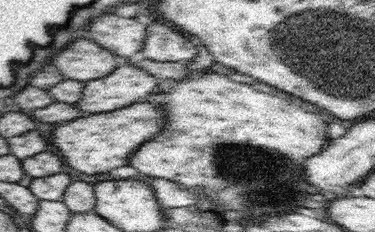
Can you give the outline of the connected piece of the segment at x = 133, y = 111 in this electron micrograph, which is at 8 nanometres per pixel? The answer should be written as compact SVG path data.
M138 103L124 109L116 109L112 113L96 113L90 117L78 117L74 121L56 125L50 141L64 155L66 163L72 169L90 176L128 165L128 159L134 149L148 141L152 135L156 135L162 123L164 113L160 107L154 107L150 103Z

